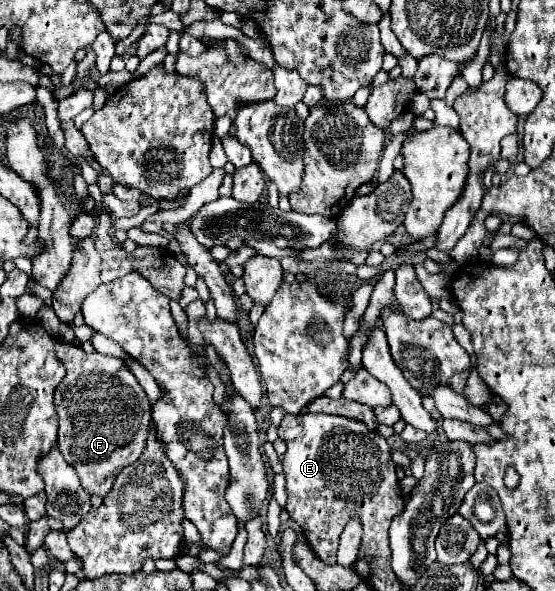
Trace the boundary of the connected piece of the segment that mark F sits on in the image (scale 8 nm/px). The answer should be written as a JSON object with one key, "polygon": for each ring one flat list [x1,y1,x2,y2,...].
{"polygon":[[57,343,57,357,63,361,67,375,59,383,55,391,55,409,59,415,59,439,57,447,63,453,65,461,75,467,81,479,81,487,89,491,91,495,105,497,117,475,137,461,137,457,143,453,147,437,149,437,149,425,151,425,151,401,147,399,145,391,133,377,133,373,127,371,121,359,101,355,101,353,85,353,81,347,69,345,69,343]]}

